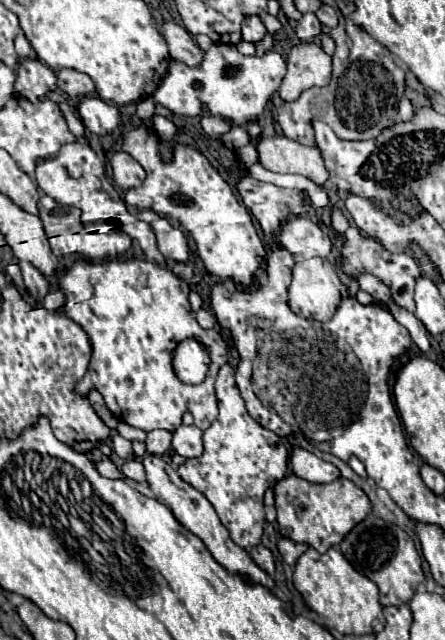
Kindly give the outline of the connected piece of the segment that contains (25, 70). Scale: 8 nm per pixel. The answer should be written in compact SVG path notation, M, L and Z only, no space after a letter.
M22 59L18 65L16 93L32 103L44 101L56 89L56 73L38 59Z

